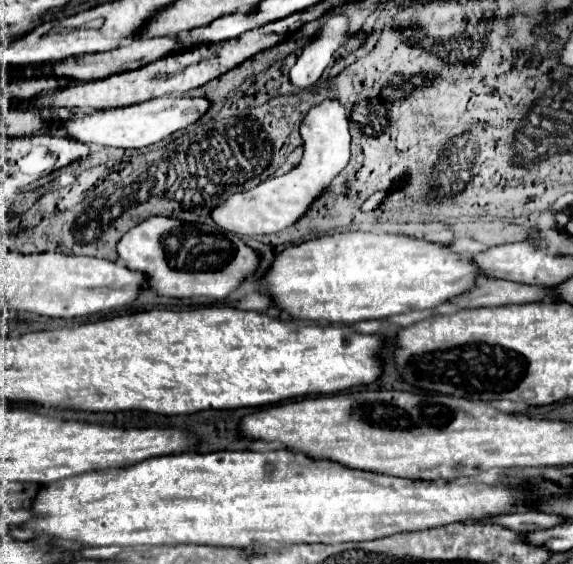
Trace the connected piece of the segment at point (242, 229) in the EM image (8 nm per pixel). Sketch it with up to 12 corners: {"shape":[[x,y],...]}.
{"shape":[[339,101],[301,123],[303,159],[231,195],[213,221],[237,235],[299,223],[349,165]]}

